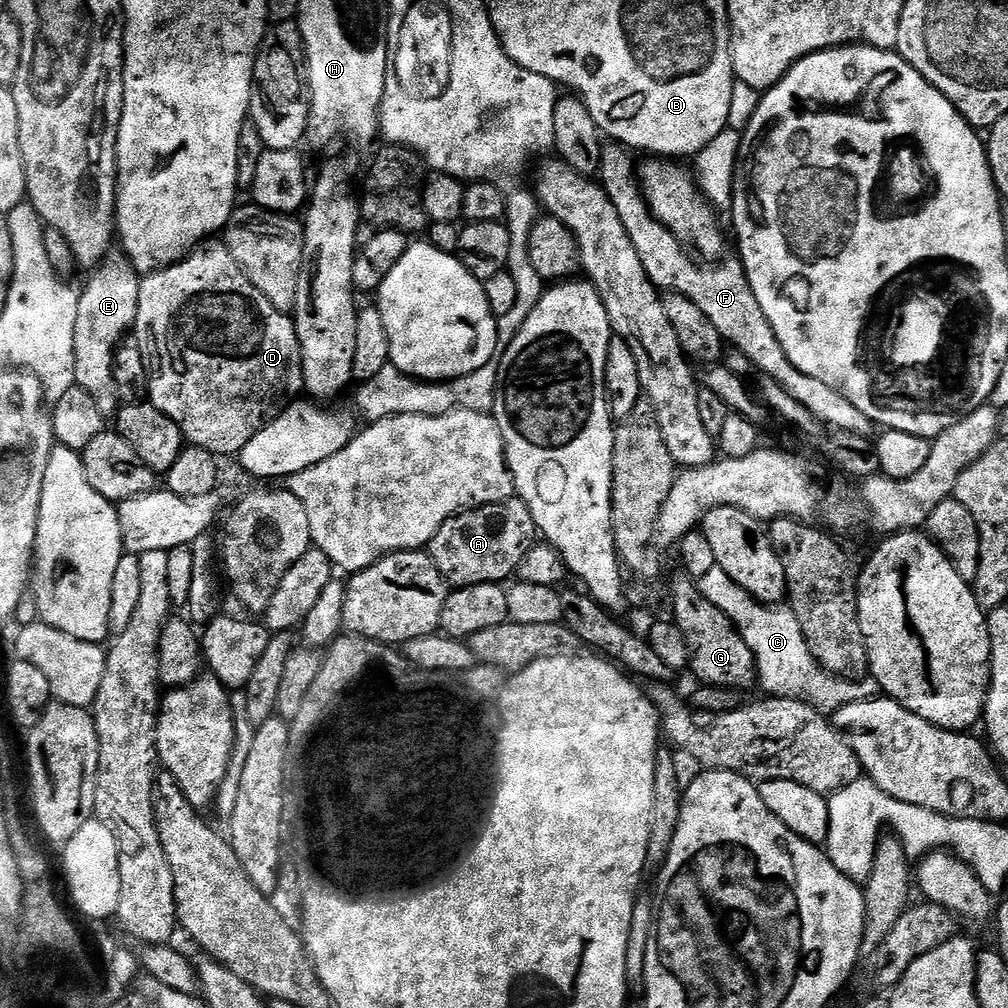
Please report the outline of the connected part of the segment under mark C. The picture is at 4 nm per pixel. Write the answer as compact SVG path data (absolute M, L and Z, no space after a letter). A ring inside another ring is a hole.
M717 567L699 577L698 587L711 604L718 606L722 614L731 618L732 625L754 654L759 687L764 687L769 697L801 700L808 707L815 708L817 713L831 714L842 710L842 706L881 695L880 683L870 674L863 678L845 678L833 676L820 667L820 663L806 646L802 626L798 626L798 618L792 613L791 607L761 604Z

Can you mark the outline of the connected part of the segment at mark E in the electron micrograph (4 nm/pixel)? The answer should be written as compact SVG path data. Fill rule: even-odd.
M123 254L105 256L103 264L89 275L93 276L89 278L88 285L82 288L78 302L78 323L74 326L75 387L86 390L86 394L94 398L94 406L98 406L105 418L115 417L118 411L112 370L116 350L136 326L142 276L136 273L135 267L137 265Z

